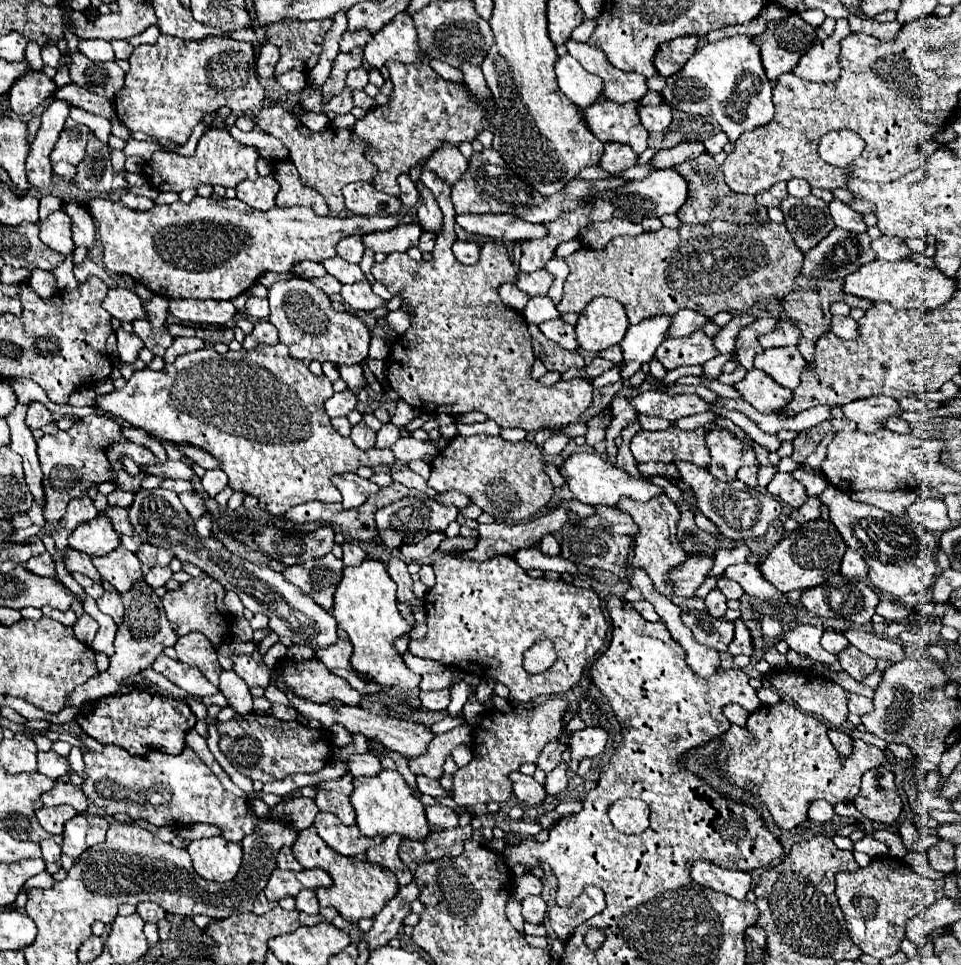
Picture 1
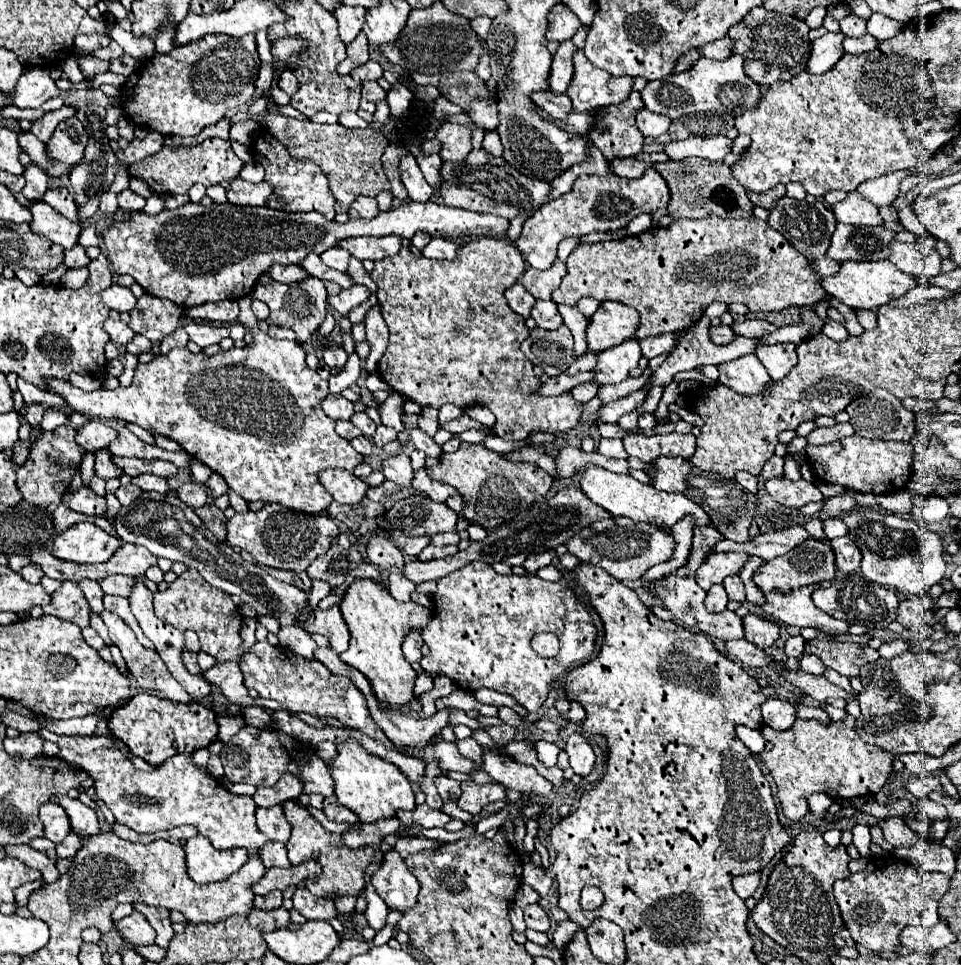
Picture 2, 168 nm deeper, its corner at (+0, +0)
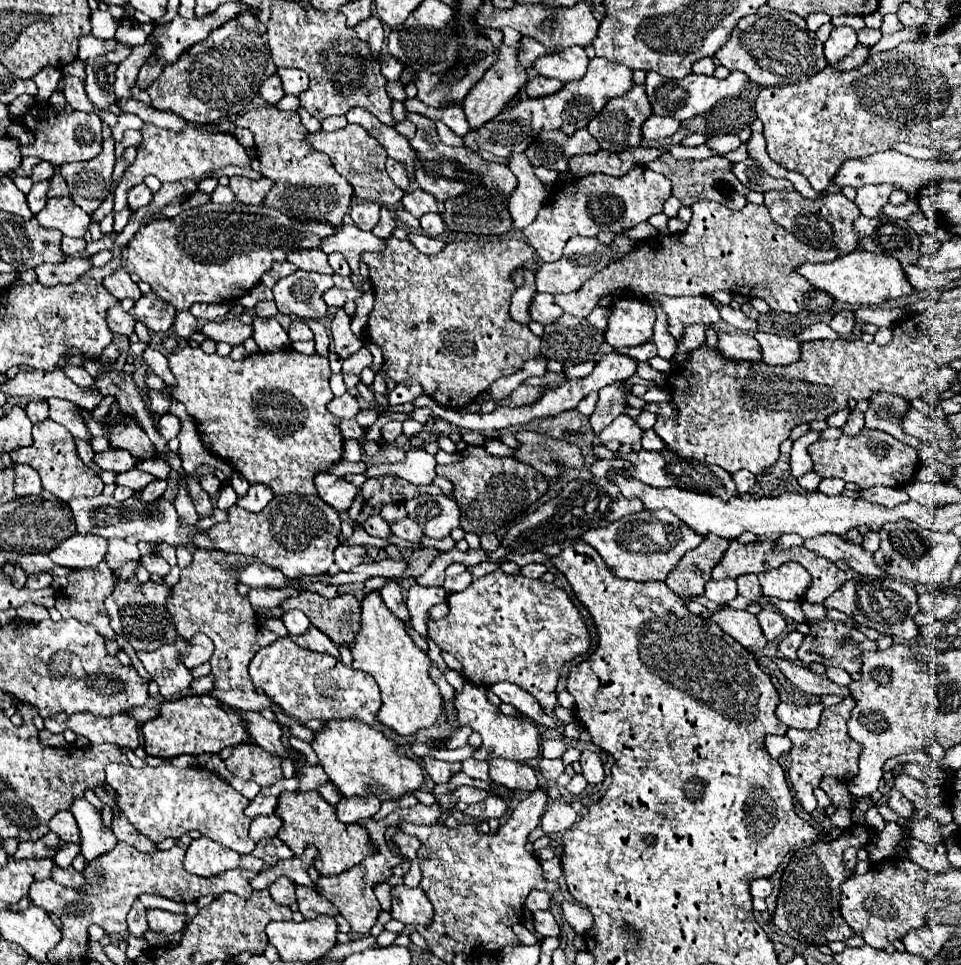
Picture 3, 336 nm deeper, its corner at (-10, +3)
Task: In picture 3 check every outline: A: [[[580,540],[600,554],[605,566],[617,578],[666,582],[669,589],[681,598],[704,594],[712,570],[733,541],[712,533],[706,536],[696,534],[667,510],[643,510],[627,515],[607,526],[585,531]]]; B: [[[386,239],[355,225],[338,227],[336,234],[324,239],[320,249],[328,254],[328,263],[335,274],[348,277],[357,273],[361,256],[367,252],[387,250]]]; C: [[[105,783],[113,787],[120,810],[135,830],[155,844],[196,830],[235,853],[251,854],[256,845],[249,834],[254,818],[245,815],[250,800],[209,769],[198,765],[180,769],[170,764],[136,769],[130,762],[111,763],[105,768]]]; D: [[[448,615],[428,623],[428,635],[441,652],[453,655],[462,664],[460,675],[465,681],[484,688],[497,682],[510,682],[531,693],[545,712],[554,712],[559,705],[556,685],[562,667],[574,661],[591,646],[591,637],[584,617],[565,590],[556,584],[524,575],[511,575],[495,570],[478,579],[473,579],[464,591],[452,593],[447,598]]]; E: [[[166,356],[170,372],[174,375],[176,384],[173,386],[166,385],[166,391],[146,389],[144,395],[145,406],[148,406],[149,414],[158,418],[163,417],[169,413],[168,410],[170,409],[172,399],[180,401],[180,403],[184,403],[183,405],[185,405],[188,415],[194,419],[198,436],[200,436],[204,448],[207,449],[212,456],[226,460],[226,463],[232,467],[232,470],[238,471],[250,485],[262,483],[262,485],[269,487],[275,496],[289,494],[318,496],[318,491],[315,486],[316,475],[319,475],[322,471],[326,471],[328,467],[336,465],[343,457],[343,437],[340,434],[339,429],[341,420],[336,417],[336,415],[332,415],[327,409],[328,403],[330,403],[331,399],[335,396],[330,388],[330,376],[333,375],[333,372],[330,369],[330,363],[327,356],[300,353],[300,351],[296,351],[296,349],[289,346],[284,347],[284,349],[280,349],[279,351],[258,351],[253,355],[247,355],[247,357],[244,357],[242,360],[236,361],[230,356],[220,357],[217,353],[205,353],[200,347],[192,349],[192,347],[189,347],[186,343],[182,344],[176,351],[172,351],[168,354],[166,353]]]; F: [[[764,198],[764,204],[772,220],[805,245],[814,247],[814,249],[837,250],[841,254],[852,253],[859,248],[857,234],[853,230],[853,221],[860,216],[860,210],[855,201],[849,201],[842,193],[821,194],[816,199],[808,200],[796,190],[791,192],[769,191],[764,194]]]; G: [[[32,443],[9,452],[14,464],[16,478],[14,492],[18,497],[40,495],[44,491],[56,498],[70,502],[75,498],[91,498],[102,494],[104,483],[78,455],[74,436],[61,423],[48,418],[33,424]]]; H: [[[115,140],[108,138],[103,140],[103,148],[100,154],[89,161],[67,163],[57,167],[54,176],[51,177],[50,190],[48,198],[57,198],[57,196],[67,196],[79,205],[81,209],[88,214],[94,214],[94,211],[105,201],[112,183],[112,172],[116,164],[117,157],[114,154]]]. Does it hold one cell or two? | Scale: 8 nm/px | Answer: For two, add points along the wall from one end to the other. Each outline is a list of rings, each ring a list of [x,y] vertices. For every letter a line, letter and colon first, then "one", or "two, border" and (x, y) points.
A: two, border (704, 536), (679, 561), (665, 578), (666, 581)
B: two, border (328, 254), (334, 251), (339, 252), (347, 260), (351, 271)
C: one
D: one
E: one
F: one
G: two, border (14, 464), (22, 463), (31, 466), (39, 474), (41, 484), (45, 490)
H: two, border (57, 170), (64, 179), (70, 196)

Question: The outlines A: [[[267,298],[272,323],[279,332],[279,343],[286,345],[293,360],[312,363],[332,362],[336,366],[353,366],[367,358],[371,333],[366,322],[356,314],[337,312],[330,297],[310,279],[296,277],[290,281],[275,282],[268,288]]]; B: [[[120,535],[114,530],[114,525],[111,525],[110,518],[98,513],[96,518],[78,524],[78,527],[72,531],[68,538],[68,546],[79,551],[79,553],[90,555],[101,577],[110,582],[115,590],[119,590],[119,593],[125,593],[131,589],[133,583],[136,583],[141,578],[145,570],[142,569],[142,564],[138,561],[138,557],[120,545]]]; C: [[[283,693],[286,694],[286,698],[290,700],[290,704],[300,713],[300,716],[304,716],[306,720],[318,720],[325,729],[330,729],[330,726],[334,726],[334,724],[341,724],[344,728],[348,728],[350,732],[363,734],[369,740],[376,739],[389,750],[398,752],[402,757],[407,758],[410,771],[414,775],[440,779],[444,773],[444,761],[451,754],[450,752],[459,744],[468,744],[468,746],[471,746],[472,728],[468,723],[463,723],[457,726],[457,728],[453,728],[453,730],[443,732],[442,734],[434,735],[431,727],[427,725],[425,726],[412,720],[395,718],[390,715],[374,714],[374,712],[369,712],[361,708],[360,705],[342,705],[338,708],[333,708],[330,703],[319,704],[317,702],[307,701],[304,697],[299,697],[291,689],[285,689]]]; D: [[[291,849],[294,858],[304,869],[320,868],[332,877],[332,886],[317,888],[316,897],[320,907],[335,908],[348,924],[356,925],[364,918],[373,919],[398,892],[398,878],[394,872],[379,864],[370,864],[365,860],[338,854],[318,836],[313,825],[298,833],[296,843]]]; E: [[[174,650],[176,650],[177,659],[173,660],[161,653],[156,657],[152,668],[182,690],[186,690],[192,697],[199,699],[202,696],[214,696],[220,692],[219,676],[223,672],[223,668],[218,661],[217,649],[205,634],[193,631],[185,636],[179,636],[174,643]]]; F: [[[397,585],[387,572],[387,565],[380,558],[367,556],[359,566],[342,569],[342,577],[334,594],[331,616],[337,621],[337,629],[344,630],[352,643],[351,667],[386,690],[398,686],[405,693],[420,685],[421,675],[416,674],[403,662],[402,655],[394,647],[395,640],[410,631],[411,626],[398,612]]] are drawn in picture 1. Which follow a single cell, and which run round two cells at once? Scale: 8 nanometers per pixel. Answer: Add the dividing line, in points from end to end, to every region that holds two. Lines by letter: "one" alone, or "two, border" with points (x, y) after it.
A: one
B: two, border (121, 545), (117, 545), (108, 553), (91, 557)
C: two, border (435, 735), (423, 753), (407, 759)
D: one
E: two, border (177, 659), (194, 665), (211, 683), (218, 685)
F: one

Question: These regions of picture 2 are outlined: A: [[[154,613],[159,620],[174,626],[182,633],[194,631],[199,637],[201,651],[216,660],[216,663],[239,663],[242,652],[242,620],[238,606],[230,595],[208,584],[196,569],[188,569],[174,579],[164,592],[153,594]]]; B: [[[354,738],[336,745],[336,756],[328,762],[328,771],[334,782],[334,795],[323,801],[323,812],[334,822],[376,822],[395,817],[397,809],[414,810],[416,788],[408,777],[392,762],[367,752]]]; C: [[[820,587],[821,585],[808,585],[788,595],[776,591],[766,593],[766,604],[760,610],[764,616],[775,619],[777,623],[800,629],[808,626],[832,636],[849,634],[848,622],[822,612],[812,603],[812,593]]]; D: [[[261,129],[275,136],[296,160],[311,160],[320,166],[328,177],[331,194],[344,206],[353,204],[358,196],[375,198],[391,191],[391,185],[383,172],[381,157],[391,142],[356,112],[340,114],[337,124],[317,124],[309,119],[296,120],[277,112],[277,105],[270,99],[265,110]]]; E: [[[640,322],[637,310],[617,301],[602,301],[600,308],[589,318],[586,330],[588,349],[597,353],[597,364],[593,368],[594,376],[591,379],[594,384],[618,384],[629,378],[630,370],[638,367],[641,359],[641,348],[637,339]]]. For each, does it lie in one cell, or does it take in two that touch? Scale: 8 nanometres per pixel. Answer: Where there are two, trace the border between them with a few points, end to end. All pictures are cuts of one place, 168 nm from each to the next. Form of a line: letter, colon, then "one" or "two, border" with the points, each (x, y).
A: one
B: two, border (333, 796), (342, 805), (348, 807), (359, 819)
C: one
D: two, border (338, 123), (351, 128), (368, 127)
E: two, border (636, 339), (631, 338), (597, 353)

